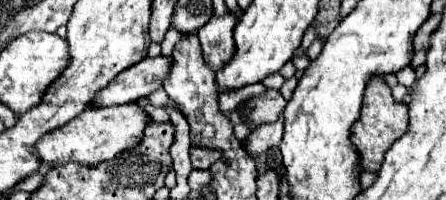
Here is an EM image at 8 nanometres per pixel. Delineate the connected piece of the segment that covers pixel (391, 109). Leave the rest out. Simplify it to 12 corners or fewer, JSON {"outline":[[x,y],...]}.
{"outline":[[382,78],[364,94],[352,144],[360,168],[378,172],[406,132],[406,104]]}

